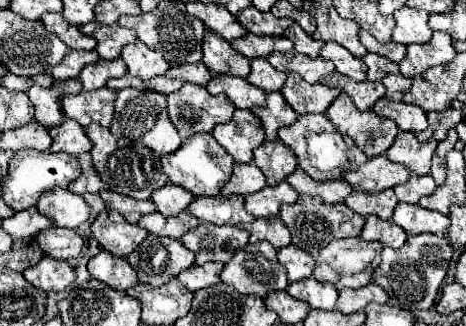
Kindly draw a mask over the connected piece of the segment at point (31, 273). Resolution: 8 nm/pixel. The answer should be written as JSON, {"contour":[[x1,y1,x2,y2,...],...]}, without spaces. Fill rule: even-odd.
{"contour":[[45,256,37,266,27,268,23,276,35,288,45,292,61,292,75,280,75,272,65,260,55,260,49,256]]}

